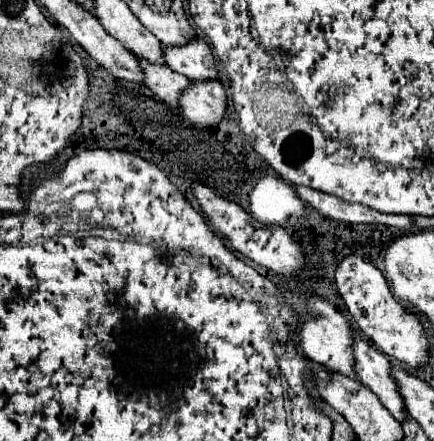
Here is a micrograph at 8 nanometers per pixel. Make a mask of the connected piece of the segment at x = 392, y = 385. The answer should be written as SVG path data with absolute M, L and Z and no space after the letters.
M355 332L353 350L355 350L355 368L361 384L377 394L377 398L393 414L393 418L397 418L399 422L405 422L407 410L399 394L399 386L391 376L389 358L381 354L375 346L371 346L369 340L363 340L357 332Z

